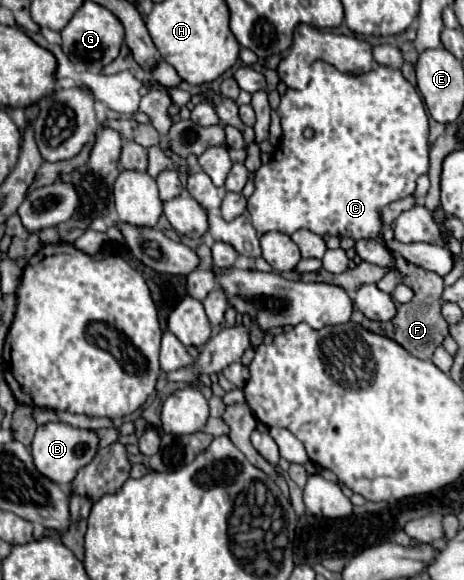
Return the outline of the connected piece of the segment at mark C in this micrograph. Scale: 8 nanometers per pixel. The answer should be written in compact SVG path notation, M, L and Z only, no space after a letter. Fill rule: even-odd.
M316 61L316 65L312 67L312 79L308 83L306 89L302 91L294 91L288 89L282 95L280 107L278 107L278 115L282 119L282 141L276 147L276 157L272 157L270 163L264 163L258 167L256 175L254 175L254 193L248 199L248 211L252 217L252 225L254 229L264 235L268 231L278 231L284 235L292 235L298 229L308 229L312 233L318 235L332 235L332 237L350 237L354 241L358 239L376 239L376 235L382 229L382 207L386 207L392 201L404 199L408 195L412 195L412 191L416 189L416 179L422 173L428 173L428 115L424 111L424 102L420 97L417 89L414 89L400 71L396 69L388 69L388 67L378 67L370 73L364 75L346 75L340 73L336 67L332 67L330 63L324 61ZM310 127L314 131L312 139L304 139L304 129Z

